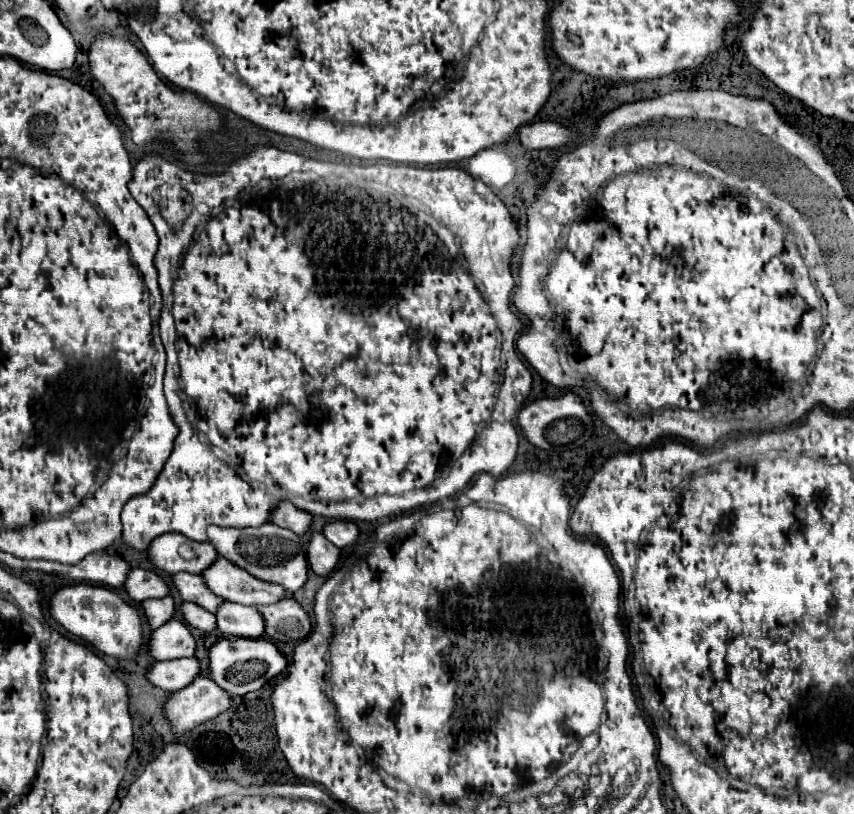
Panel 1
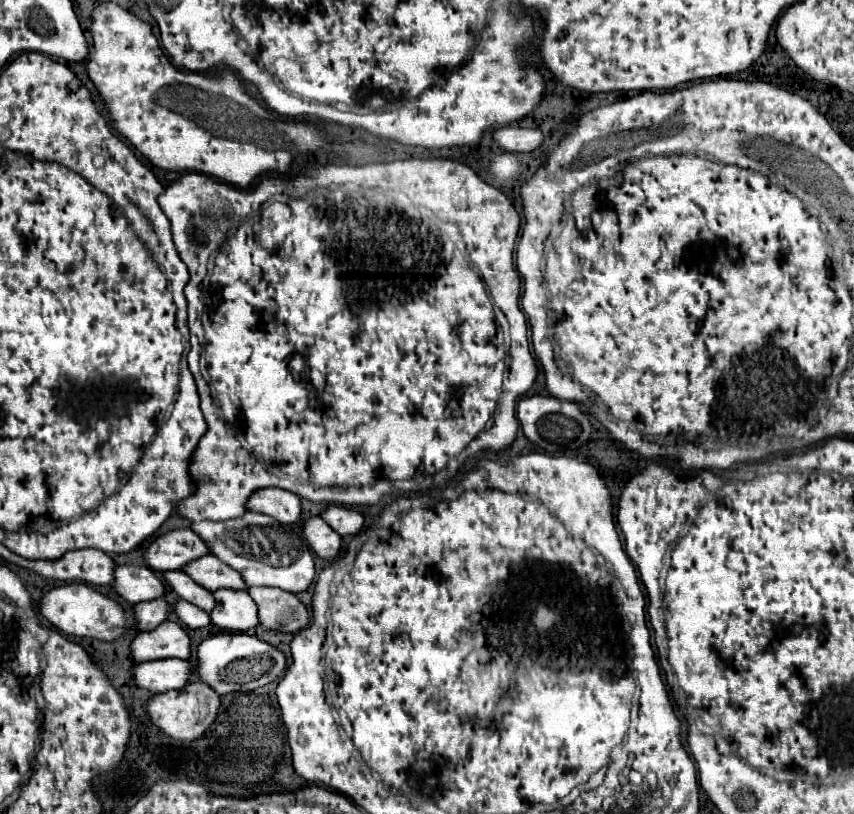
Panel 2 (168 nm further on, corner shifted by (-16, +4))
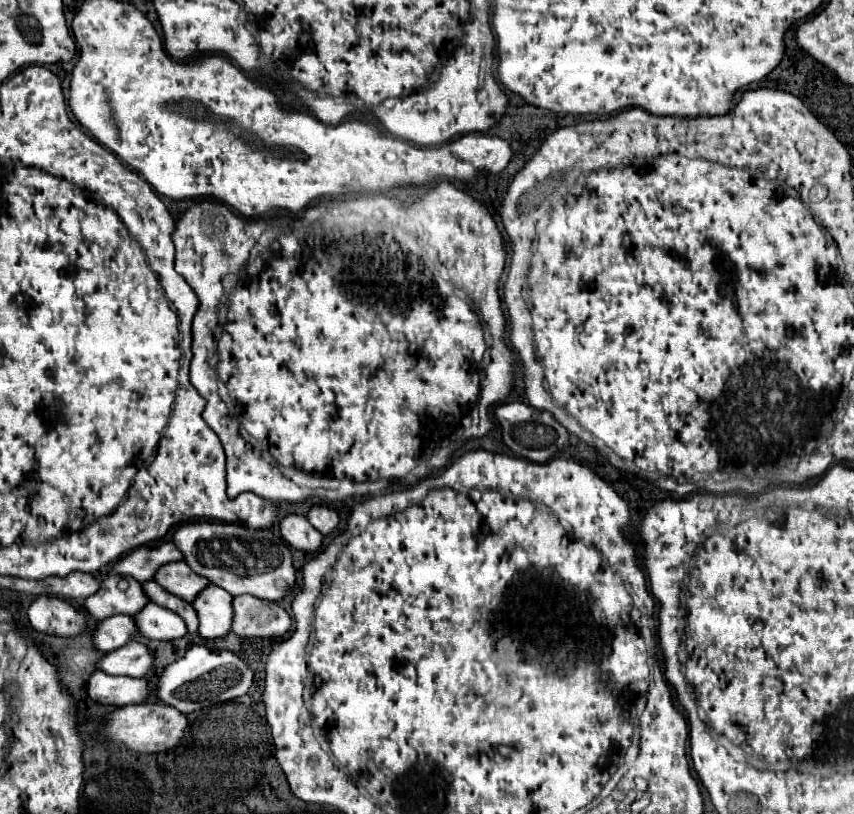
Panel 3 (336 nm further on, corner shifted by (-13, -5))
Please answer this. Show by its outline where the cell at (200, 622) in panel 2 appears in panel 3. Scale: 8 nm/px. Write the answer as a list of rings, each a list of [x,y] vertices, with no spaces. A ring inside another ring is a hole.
[[[147,603],[145,609],[133,615],[133,623],[137,625],[137,635],[151,641],[171,641],[187,635],[187,627],[181,617],[157,603]]]

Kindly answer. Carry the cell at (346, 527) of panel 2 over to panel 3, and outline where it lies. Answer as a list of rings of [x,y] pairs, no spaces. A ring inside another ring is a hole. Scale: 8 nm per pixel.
[[[315,505],[315,507],[311,507],[309,513],[307,513],[307,519],[309,519],[309,523],[311,523],[321,535],[329,535],[329,533],[337,527],[337,523],[339,523],[337,511],[333,511],[333,509],[325,507],[325,505]]]

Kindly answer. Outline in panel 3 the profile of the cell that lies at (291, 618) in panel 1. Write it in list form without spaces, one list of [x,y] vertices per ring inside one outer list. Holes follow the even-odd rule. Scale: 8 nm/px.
[[[253,595],[233,597],[233,633],[241,637],[283,637],[291,629],[291,617],[273,601],[265,601]]]

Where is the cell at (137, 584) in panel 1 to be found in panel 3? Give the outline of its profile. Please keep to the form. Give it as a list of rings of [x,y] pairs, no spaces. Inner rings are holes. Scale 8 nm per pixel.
[[[109,575],[101,581],[95,595],[85,599],[83,609],[95,619],[103,621],[111,615],[135,615],[149,603],[147,595],[133,577]]]

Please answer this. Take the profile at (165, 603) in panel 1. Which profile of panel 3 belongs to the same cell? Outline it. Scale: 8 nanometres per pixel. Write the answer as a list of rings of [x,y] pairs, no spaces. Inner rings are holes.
[[[115,615],[107,621],[101,621],[93,631],[93,645],[101,653],[109,653],[113,649],[119,649],[127,641],[135,637],[137,629],[129,615]]]

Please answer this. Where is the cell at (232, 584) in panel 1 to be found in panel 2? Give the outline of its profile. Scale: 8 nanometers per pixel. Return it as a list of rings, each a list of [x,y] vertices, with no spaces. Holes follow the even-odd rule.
[[[212,554],[192,560],[190,564],[186,564],[184,572],[188,576],[192,576],[192,580],[196,580],[198,584],[202,584],[204,588],[208,588],[212,592],[216,592],[220,588],[248,590],[240,572],[236,572],[234,568],[228,568],[228,564],[224,564],[222,560],[216,560],[216,556],[212,556]]]

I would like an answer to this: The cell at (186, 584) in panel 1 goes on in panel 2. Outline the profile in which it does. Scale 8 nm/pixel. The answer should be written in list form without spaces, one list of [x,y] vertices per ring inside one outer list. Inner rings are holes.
[[[164,572],[164,578],[182,600],[192,602],[206,612],[212,612],[212,608],[216,608],[216,600],[214,600],[212,592],[208,592],[206,588],[200,588],[200,584],[196,584],[188,574],[184,574],[184,572]]]

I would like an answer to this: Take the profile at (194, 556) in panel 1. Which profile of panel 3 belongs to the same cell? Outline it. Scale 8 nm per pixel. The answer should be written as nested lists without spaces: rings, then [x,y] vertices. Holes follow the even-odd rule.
[[[169,541],[161,543],[157,547],[141,547],[133,549],[133,553],[127,553],[121,561],[113,565],[113,571],[125,577],[133,577],[139,583],[149,581],[155,571],[171,561],[181,561],[181,551]]]

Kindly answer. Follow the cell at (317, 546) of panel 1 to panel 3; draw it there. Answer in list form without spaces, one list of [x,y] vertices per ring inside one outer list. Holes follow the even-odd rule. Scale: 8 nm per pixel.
[[[287,515],[281,519],[279,523],[279,531],[281,537],[285,539],[285,543],[289,543],[295,549],[301,551],[317,551],[321,547],[321,533],[317,533],[317,529],[313,529],[313,525],[309,525],[307,517],[303,515]]]

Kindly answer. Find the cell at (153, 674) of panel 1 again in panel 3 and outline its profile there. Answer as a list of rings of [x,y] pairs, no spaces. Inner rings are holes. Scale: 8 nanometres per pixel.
[[[95,671],[95,673],[91,673],[91,677],[87,681],[85,693],[95,703],[123,707],[123,705],[143,703],[149,695],[149,689],[147,689],[145,679],[115,677],[115,675],[107,675],[103,671]]]

